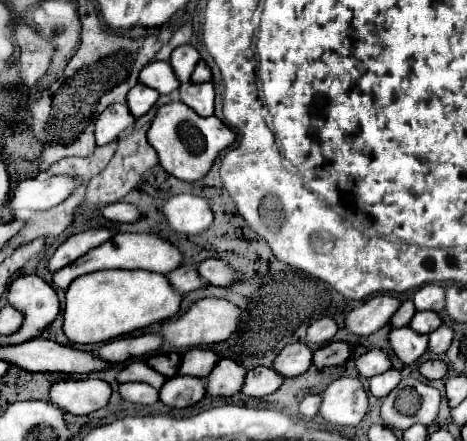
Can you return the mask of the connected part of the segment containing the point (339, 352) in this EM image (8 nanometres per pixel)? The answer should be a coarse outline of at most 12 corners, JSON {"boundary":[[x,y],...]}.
{"boundary":[[332,342],[314,352],[316,370],[340,366],[350,356],[346,342]]}

